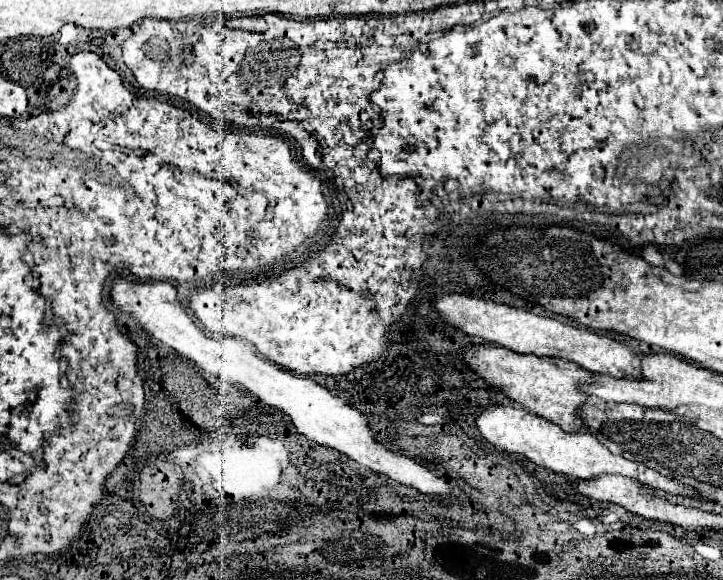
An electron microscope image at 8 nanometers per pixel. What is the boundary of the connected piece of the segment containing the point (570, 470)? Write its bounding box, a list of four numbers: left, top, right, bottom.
[475,406,699,498]

